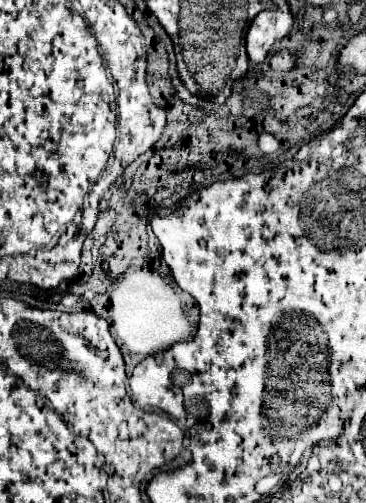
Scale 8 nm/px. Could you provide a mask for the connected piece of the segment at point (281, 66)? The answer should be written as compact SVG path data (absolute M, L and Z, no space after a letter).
M279 50L277 54L271 56L271 68L273 70L291 70L293 66L295 66L295 58L285 50Z

